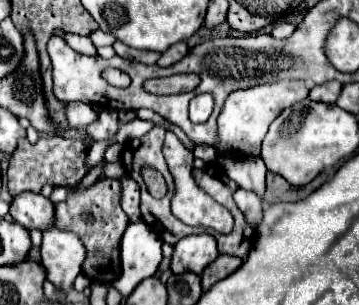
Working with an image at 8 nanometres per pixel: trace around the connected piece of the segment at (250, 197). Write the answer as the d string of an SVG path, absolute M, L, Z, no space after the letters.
M238 189L234 193L234 201L238 205L238 209L244 213L246 221L256 229L262 221L262 203L260 203L260 197L252 191L246 191L246 189Z

